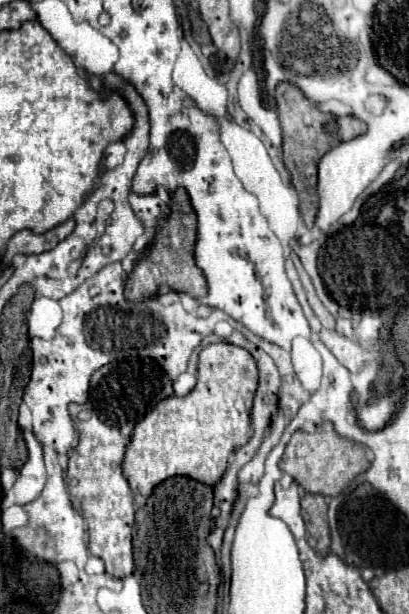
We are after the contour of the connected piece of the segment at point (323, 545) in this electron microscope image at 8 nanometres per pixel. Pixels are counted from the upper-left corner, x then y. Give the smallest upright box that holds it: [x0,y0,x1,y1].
[301,494,329,556]

